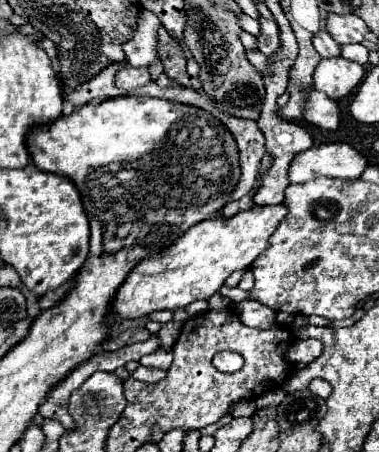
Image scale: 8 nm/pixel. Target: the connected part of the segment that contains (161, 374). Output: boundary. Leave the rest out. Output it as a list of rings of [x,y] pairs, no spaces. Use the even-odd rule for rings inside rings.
[[[140,365],[131,376],[136,379],[146,383],[155,383],[165,378],[167,375],[167,371],[156,369],[156,368],[148,368]]]

